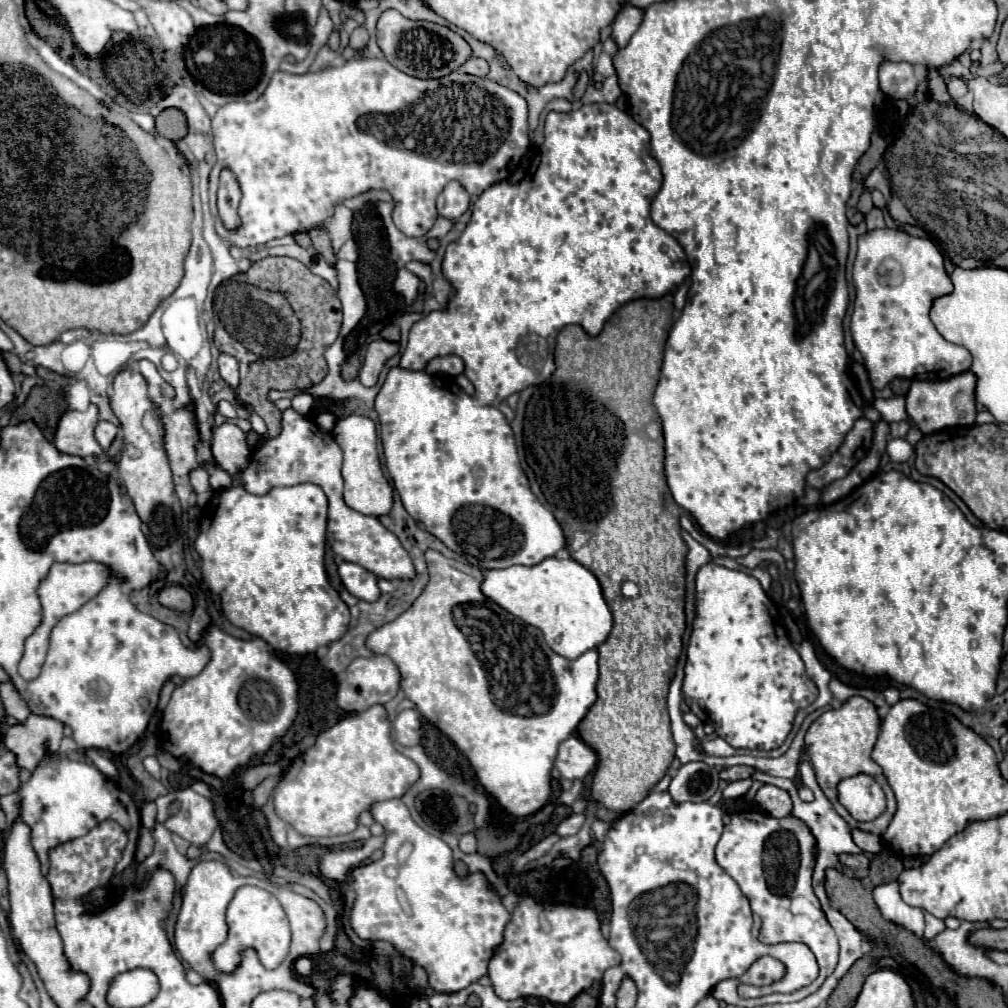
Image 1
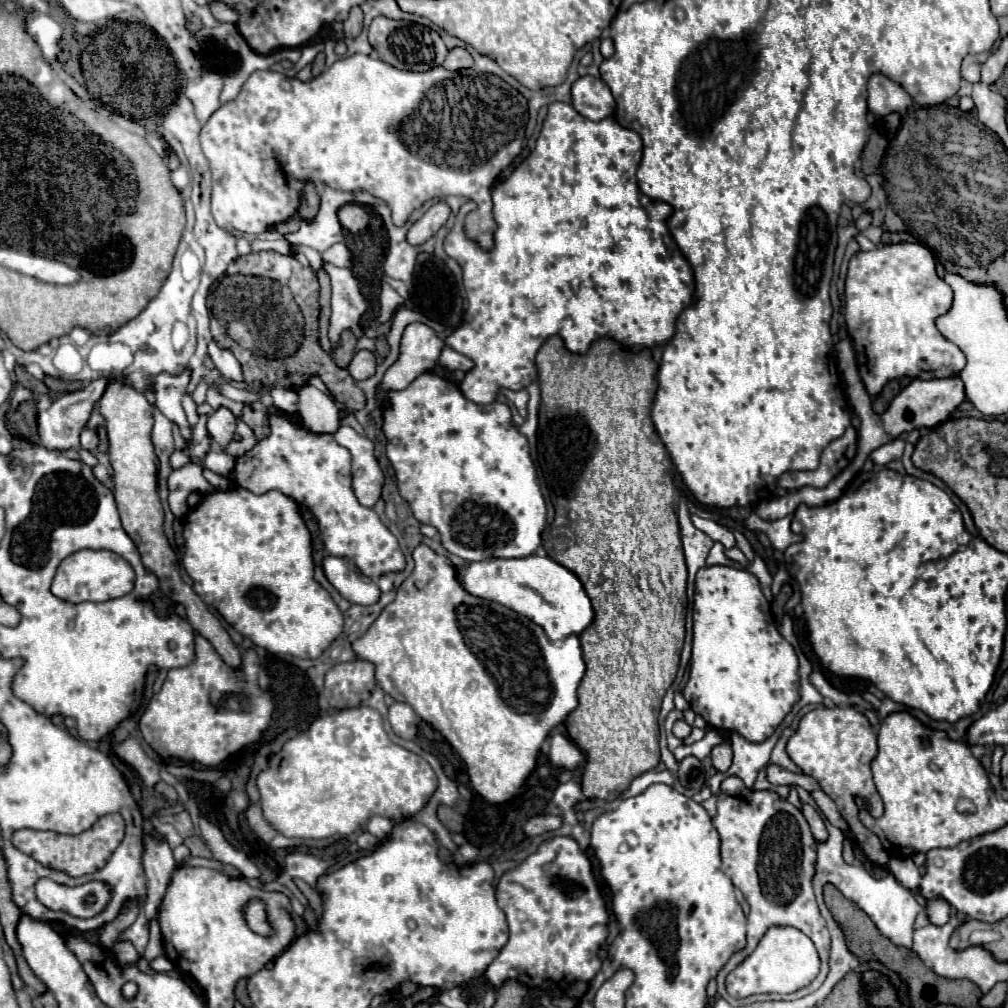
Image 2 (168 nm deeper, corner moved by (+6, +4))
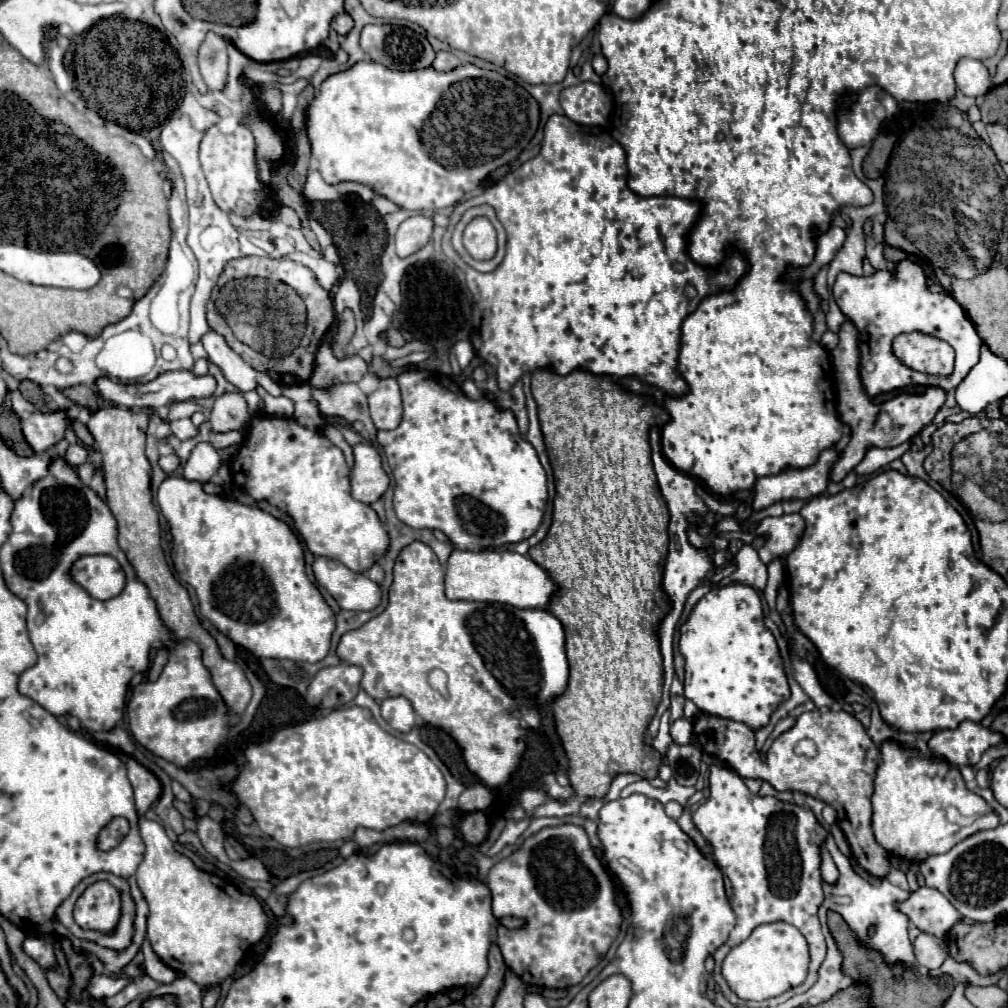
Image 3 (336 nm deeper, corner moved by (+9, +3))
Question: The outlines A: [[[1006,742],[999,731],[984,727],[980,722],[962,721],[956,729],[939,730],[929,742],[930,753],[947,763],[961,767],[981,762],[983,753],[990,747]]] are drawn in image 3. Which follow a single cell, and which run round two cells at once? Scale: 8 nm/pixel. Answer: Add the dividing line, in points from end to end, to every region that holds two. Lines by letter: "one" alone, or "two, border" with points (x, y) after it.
A: one

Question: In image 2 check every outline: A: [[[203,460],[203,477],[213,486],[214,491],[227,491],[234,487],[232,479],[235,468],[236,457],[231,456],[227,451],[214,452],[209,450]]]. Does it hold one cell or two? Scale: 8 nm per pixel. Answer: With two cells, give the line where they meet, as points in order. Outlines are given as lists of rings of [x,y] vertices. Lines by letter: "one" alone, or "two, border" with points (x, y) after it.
A: two, border (204, 469), (218, 473), (231, 477)

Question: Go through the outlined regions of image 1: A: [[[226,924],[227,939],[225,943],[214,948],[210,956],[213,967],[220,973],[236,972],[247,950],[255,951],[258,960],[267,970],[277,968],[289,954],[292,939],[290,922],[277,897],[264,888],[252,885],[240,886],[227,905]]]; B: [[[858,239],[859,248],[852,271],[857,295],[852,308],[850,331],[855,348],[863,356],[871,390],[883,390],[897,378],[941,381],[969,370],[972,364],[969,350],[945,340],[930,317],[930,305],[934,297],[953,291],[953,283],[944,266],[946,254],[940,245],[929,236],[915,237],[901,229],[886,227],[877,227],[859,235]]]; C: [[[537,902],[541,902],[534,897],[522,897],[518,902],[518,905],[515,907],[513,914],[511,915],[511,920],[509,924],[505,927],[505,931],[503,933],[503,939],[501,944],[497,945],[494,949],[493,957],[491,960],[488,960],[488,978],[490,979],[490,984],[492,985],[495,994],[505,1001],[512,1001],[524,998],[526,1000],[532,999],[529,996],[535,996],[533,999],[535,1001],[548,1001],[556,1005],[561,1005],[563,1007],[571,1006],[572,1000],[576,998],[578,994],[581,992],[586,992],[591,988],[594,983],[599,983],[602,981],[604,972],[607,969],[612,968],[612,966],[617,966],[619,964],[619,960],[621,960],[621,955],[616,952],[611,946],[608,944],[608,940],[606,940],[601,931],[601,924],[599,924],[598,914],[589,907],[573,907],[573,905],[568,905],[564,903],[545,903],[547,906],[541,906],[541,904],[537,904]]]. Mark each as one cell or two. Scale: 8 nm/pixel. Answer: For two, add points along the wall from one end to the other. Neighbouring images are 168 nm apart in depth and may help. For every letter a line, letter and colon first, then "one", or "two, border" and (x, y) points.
A: one
B: one
C: one

